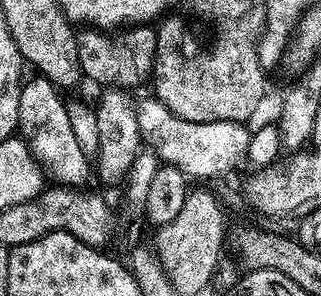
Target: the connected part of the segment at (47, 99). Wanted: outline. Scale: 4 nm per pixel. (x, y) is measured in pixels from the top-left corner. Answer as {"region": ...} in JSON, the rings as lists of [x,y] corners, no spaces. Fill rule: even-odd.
{"region":[[[26,78],[21,84],[19,93],[19,117],[17,131],[20,138],[29,146],[33,159],[40,164],[42,172],[49,175],[54,184],[64,185],[74,189],[80,188],[91,179],[91,159],[79,147],[70,122],[67,119],[66,100],[61,100],[58,87],[47,78]]]}

